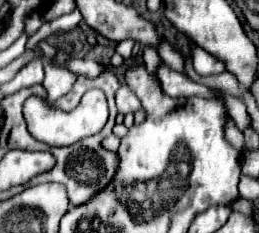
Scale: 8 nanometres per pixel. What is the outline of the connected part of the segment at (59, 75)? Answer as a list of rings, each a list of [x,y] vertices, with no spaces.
[[[46,65],[44,71],[46,71],[46,77],[44,77],[42,85],[46,87],[48,97],[52,97],[52,99],[58,99],[58,97],[66,95],[72,89],[74,81],[76,81],[76,75],[68,73],[64,69],[56,69],[52,65]]]

